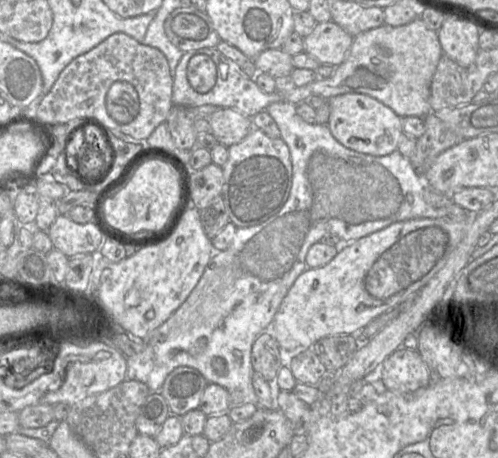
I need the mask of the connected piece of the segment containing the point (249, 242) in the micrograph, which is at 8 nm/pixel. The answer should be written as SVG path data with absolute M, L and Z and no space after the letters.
M275 102L266 107L265 111L274 119L279 131L280 137L286 143L290 151L292 163L292 185L288 198L275 215L266 221L251 227L237 227L234 238L227 249L223 251L216 250L207 264L197 285L189 294L184 303L158 328L144 339L144 350L136 355L127 358L126 380L137 380L146 384L151 392L160 392L166 377L177 367L188 366L197 369L208 383L215 383L227 390L239 390L245 397L245 404L252 403L259 406L259 398L253 388L252 378L254 369L251 363L252 346L256 338L264 333L265 328L273 321L274 316L281 305L284 297L294 284L298 276L307 268L306 255L309 248L320 242L326 234L336 234L346 243L356 241L368 236L376 231L388 227L389 225L419 218L437 218L437 208L428 205L424 200L425 182L417 174L411 160L404 157L397 149L386 156L373 156L362 154L346 148L339 143L331 134L327 124L309 124L305 122L296 111L296 105L289 102Z

